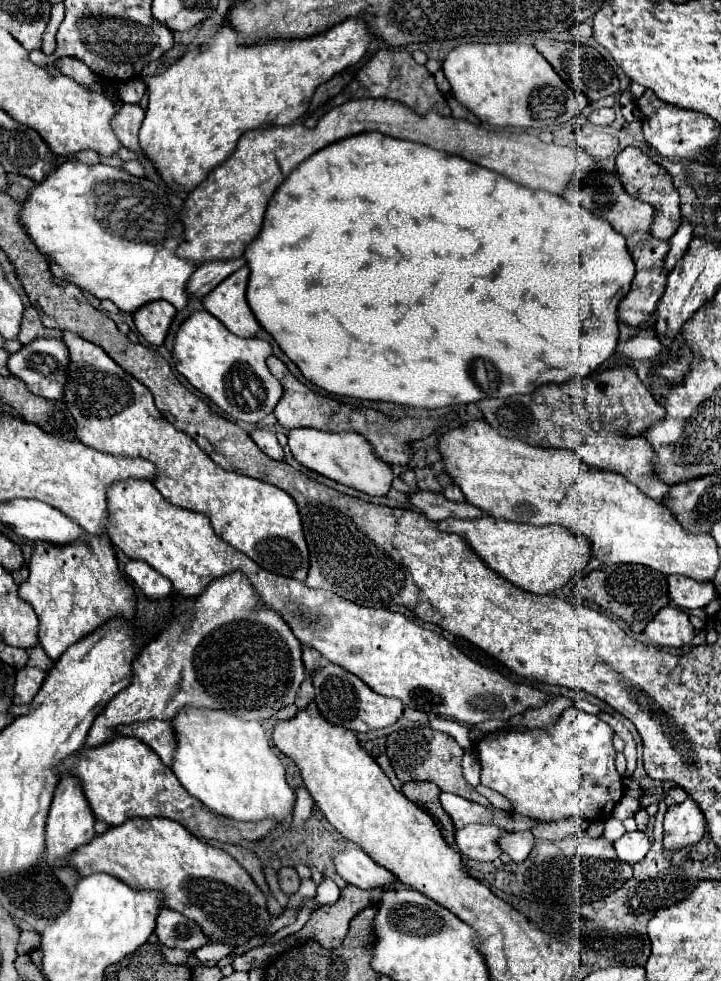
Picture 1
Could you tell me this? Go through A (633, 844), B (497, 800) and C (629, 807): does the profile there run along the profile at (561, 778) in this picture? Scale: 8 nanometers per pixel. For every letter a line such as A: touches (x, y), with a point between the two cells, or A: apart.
A: apart
B: touches (499, 793)
C: touches (615, 805)

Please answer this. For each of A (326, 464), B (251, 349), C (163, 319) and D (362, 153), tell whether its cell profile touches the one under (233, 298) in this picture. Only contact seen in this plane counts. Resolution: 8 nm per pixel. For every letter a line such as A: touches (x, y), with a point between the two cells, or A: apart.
A: apart
B: touches (226, 326)
C: apart
D: touches (248, 302)

